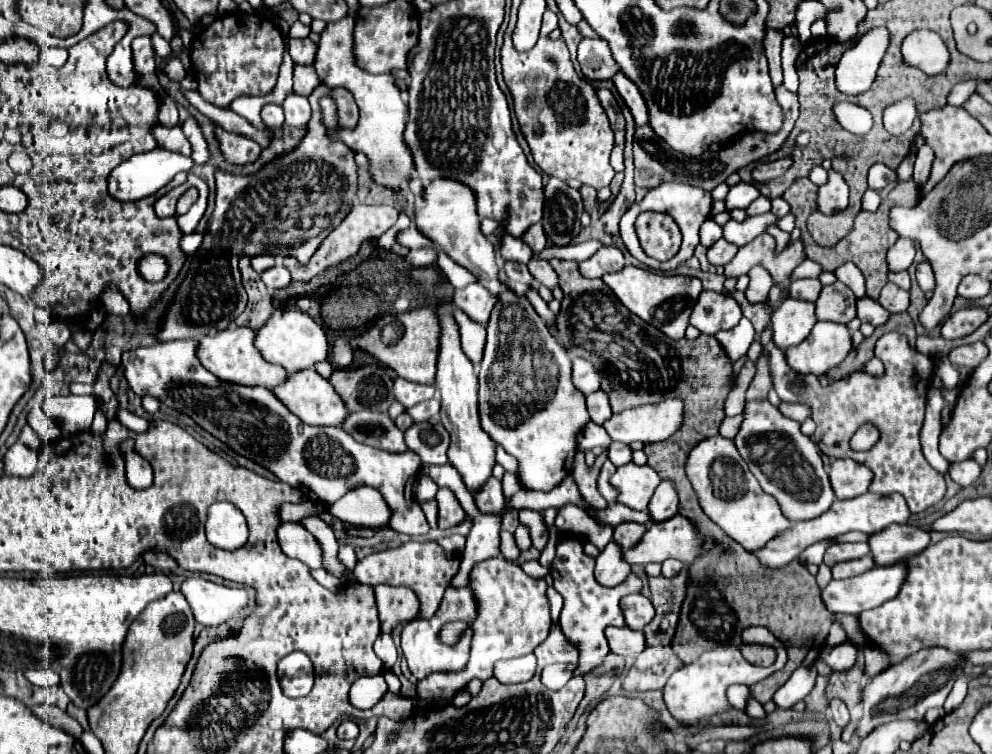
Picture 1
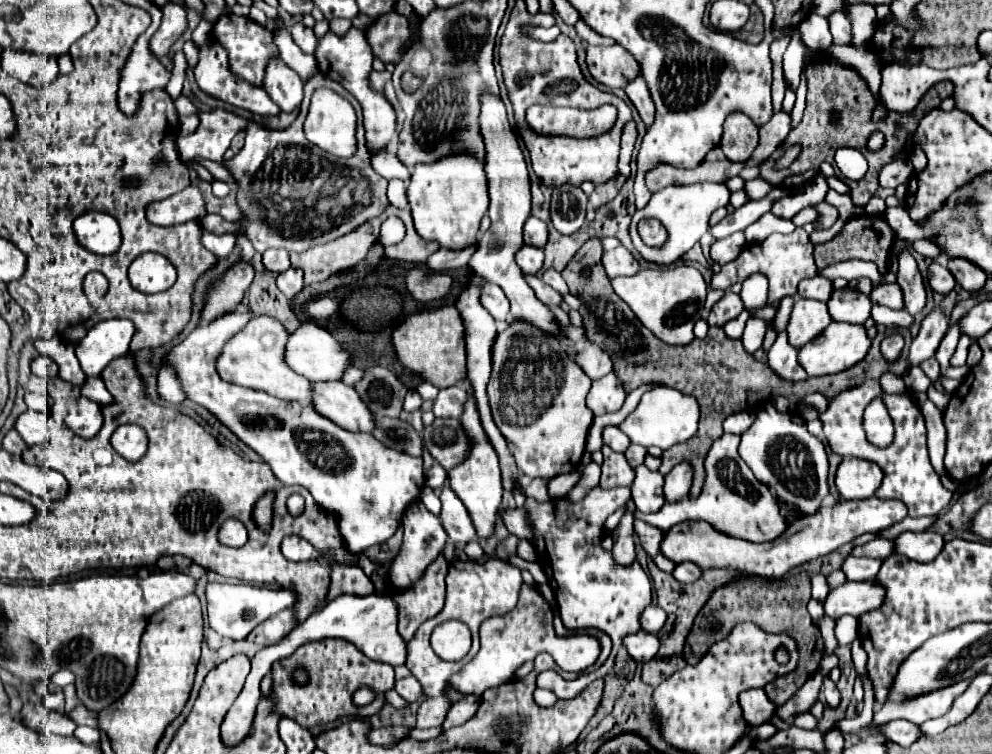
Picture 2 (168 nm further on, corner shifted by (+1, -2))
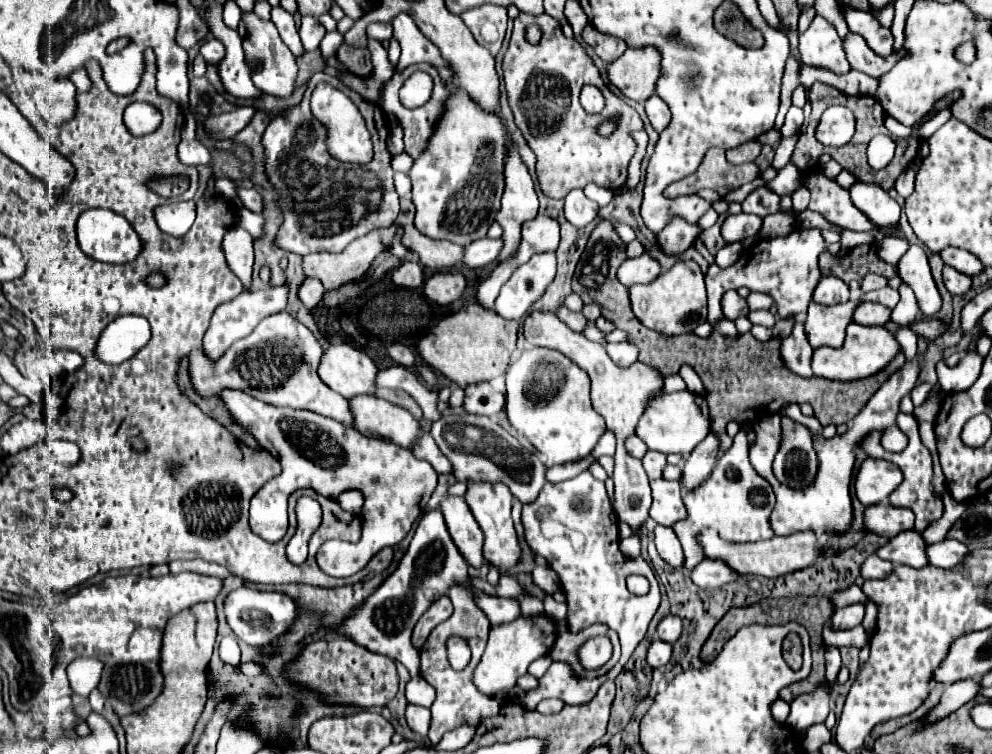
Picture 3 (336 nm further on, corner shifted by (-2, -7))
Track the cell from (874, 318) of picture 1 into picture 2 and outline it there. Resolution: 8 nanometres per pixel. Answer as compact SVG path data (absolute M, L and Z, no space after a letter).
M874 305L874 307L872 307L872 319L874 319L878 325L886 325L888 329L910 327L910 325L914 323L914 317L912 317L906 309L894 311L894 309L888 309L888 307L882 307L882 305Z

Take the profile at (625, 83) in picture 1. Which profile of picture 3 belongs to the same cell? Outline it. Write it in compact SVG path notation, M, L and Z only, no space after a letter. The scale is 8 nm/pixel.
M653 94L647 102L645 102L645 112L647 112L647 118L649 118L649 122L651 122L651 126L657 130L657 132L661 132L667 124L669 124L669 108L667 108L667 104L657 96L657 94Z

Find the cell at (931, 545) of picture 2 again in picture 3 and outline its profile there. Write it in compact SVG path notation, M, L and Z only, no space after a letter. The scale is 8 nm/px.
M941 540L935 544L927 544L925 548L929 564L939 568L951 568L953 564L959 564L961 560L965 560L967 552L969 550L957 540Z

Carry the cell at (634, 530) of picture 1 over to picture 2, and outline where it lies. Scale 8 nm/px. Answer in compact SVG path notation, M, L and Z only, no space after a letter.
M636 519L634 523L636 527L636 533L640 535L640 541L642 541L642 547L648 555L656 557L660 553L660 541L664 539L664 531L660 531L658 527L642 521L642 519Z

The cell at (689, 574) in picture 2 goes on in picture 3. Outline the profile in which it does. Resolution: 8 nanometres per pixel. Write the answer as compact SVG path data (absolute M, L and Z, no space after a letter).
M703 560L691 570L691 580L699 588L719 588L723 584L733 582L735 578L737 578L737 574L731 572L719 560Z

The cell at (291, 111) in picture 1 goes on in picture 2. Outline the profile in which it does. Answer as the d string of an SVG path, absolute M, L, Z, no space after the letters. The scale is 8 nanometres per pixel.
M272 57L268 61L262 87L282 111L288 113L300 105L302 85L304 81L300 79L300 75L290 69L280 57Z

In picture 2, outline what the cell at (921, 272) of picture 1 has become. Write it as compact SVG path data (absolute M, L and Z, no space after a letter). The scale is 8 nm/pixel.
M932 263L928 267L928 281L930 281L930 287L936 291L936 293L950 293L956 285L956 279L954 275L948 271L948 267L940 265L940 263Z

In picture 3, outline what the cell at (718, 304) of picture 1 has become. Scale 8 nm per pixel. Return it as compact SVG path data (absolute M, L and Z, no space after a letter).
M729 290L729 292L723 294L721 308L723 308L723 316L725 316L727 320L737 320L739 316L747 316L747 314L749 314L747 300L741 298L735 290Z

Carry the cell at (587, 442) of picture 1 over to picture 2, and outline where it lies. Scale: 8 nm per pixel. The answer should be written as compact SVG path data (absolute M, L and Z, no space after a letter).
M618 427L604 429L604 443L610 445L614 451L626 451L630 447L630 439Z

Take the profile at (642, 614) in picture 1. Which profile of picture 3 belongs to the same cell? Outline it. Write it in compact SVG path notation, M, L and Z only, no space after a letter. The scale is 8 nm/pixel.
M667 614L665 618L661 618L661 622L657 624L657 636L673 644L681 636L681 618L673 614Z

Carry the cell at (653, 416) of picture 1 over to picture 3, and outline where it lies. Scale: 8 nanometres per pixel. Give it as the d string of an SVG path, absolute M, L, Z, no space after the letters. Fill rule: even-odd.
M687 390L683 392L673 392L673 394L663 394L659 398L653 398L647 406L645 412L637 424L635 432L649 450L663 452L663 454L683 454L689 456L693 448L705 440L709 434L709 410L703 400L703 396L691 394ZM665 448L677 448L677 450L665 450Z

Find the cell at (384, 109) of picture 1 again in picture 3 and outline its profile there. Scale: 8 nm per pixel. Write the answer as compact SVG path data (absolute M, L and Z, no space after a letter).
M343 44L343 46L337 50L335 56L337 56L337 60L339 60L351 74L367 76L367 74L371 74L371 70L373 70L371 54L369 54L367 48L353 48L353 46Z

